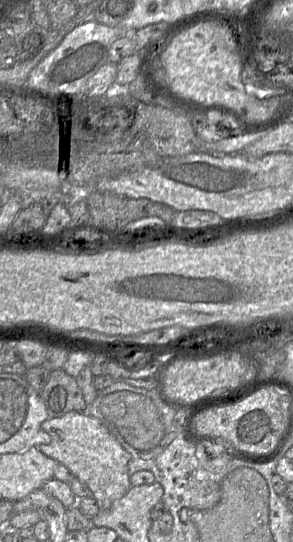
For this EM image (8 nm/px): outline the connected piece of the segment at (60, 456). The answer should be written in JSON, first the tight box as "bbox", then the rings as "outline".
{"bbox":[37,411,131,511],"outline":[[[70,411],[61,417],[48,418],[41,424],[43,431],[51,436],[48,445],[37,447],[45,456],[64,465],[73,478],[85,483],[98,501],[100,511],[107,510],[131,487],[128,474],[130,454],[109,433],[107,428],[87,412]]]}

